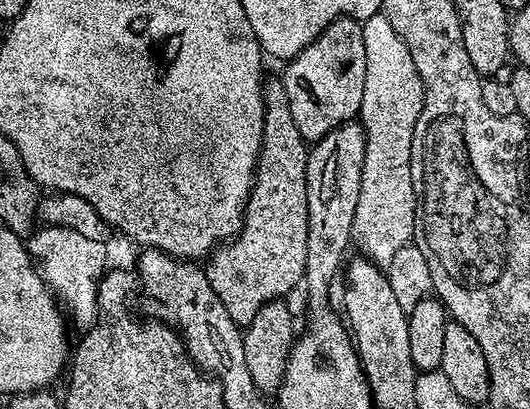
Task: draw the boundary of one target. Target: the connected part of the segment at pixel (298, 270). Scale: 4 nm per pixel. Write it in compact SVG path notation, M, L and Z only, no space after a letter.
M284 80L268 82L265 85L265 134L261 144L261 154L257 160L257 174L253 176L253 186L245 204L245 222L241 231L228 243L213 250L204 266L207 279L219 295L219 303L227 307L227 315L235 319L242 327L251 323L268 301L284 298L293 288L300 286L305 280L305 264L307 263L307 159L310 146L299 135L299 127L295 127L295 118L291 115L291 107L287 103L287 91Z

